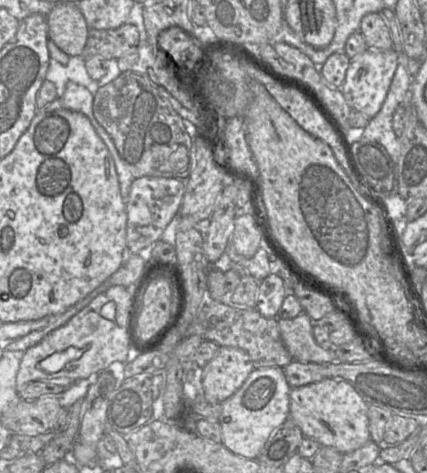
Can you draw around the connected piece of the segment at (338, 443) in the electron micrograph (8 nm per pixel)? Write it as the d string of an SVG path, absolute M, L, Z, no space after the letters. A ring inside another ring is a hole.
M325 378L320 382L291 388L289 401L289 418L301 429L304 437L317 441L321 446L346 454L371 440L368 405L344 379Z

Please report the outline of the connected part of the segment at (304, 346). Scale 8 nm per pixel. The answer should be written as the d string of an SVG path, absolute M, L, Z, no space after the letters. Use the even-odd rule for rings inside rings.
M306 313L293 319L278 319L277 321L281 339L293 361L316 364L341 363L337 361L332 350L323 349L316 343L313 337L314 322Z

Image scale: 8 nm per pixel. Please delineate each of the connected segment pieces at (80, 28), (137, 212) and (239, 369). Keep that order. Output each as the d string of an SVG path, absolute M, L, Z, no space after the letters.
M76 2L56 3L46 21L47 42L52 40L69 57L83 54L89 28Z
M144 176L133 180L126 202L126 246L131 253L146 254L160 239L165 228L178 214L184 194L184 182L175 178Z
M220 346L216 355L202 369L202 386L206 399L222 403L243 385L254 364L240 348Z

